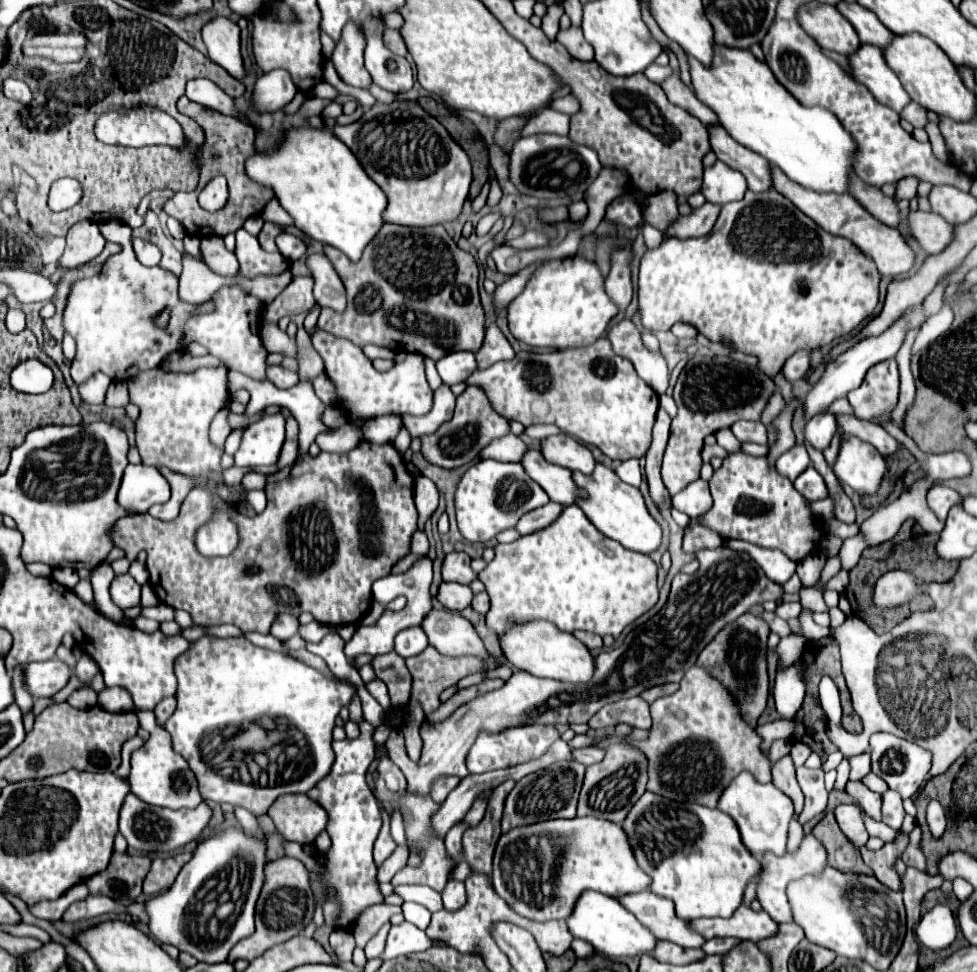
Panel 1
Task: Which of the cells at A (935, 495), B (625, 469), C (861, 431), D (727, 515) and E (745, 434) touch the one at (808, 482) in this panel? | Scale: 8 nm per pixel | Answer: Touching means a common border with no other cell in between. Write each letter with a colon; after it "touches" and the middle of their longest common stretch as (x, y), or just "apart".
A: apart
B: apart
C: apart
D: touches (799, 492)
E: apart

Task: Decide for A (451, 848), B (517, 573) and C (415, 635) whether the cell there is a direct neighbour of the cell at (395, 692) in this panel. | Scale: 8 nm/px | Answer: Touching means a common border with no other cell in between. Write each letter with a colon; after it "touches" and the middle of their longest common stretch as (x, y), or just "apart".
A: apart
B: apart
C: touches (398, 654)

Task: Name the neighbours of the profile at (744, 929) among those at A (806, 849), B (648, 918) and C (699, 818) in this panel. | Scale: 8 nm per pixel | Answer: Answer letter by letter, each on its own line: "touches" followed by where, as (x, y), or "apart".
A: touches (770, 916)
B: touches (695, 931)
C: touches (717, 916)

